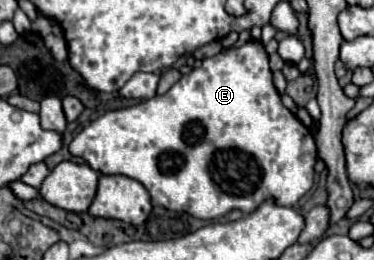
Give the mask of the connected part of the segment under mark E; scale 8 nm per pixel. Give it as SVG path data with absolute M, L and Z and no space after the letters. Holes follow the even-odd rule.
M249 40L245 46L237 48L237 50L229 50L229 52L219 52L215 54L213 58L205 58L203 64L195 70L191 70L189 74L183 74L179 82L175 82L171 86L169 92L165 92L163 96L155 96L151 100L143 100L131 108L121 108L121 110L113 110L113 112L107 112L103 116L99 116L97 120L93 120L87 128L83 128L75 138L73 142L69 144L69 152L73 156L79 156L83 158L93 170L97 170L99 174L107 174L107 176L113 176L113 174L123 174L123 176L129 176L137 182L141 182L149 194L151 194L151 202L155 206L161 206L161 208L167 208L167 210L173 210L173 212L189 212L191 216L195 218L201 218L201 220L215 220L215 218L221 218L225 216L227 212L231 210L241 210L245 214L251 214L253 210L257 210L263 202L267 200L273 200L277 202L277 206L293 206L297 204L297 200L313 186L313 166L317 162L317 150L315 150L315 140L313 140L313 134L309 128L305 128L299 118L287 110L283 104L281 104L281 98L279 98L279 92L277 88L273 86L273 78L271 78L271 70L269 70L269 56L263 48L261 42L257 40ZM165 150L167 150L167 172L163 168L163 156L165 156Z

